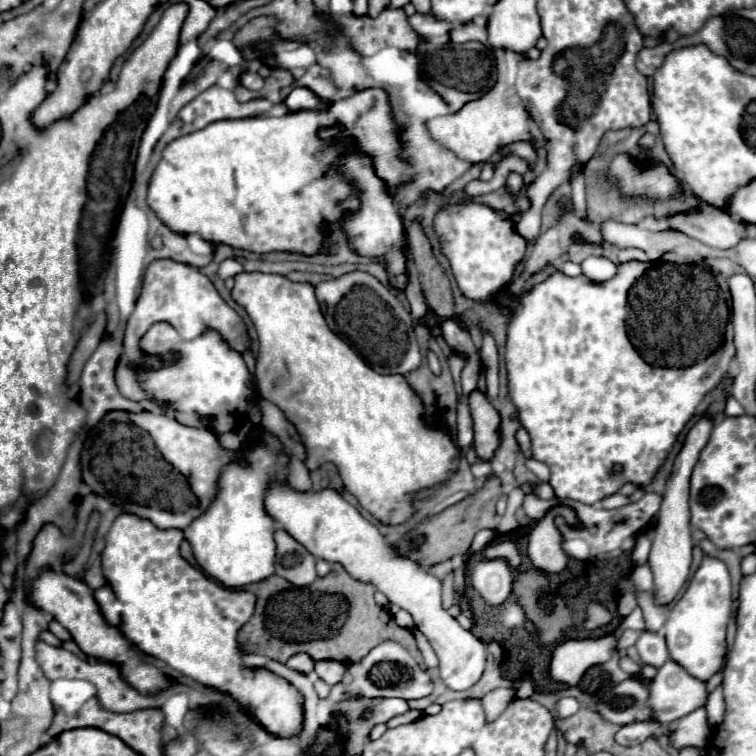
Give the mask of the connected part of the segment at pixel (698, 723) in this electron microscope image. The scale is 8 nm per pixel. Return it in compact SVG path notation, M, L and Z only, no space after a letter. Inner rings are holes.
M704 707L684 715L680 721L662 723L662 729L670 739L670 747L674 747L674 749L682 749L686 745L704 747L708 743L708 735L710 735L710 727L706 725Z

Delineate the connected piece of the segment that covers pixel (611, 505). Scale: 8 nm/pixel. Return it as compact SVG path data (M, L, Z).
M615 493L602 501L602 507L604 509L615 509L621 506L624 506L630 502L627 496L622 495L621 493Z

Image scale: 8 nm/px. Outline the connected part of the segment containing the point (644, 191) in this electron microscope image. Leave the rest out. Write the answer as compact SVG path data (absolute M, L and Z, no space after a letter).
M618 155L614 157L610 171L618 179L626 195L648 195L668 199L678 193L678 179L672 177L666 167L644 171L628 155Z

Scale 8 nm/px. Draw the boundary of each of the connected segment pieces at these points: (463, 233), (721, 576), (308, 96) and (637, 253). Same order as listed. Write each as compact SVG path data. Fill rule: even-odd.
M462 201L442 209L434 223L460 291L476 301L486 301L488 297L498 295L526 251L526 241L514 231L510 217L484 205L476 205L474 201Z
M704 555L688 589L672 607L670 617L666 621L666 643L670 659L680 663L696 679L708 681L722 665L726 653L726 627L732 613L730 593L730 573L724 561Z
M294 89L294 91L286 97L284 105L286 105L288 109L292 109L292 111L298 111L298 109L322 111L322 109L328 107L326 103L320 101L320 97L316 97L316 95L314 95L312 91L308 91L308 89Z
M622 249L618 253L618 259L620 261L648 261L646 253L640 251L640 249Z

